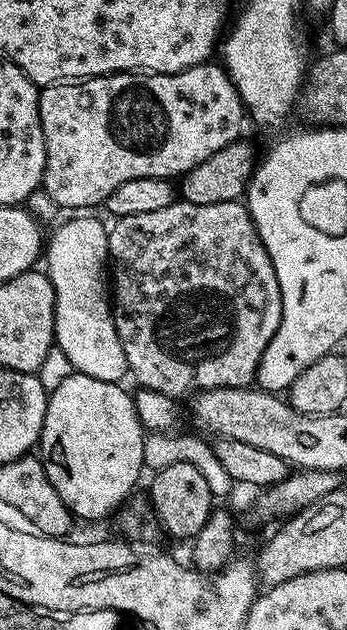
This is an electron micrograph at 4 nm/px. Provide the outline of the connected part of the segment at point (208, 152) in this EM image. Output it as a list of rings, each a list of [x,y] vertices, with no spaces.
[[[214,61],[171,75],[117,71],[115,75],[95,75],[81,81],[43,86],[38,92],[38,116],[46,150],[41,188],[60,209],[90,209],[86,207],[105,204],[112,189],[124,185],[124,181],[136,181],[140,177],[181,177],[243,134],[242,115],[244,119],[238,90],[232,85],[226,68]]]

